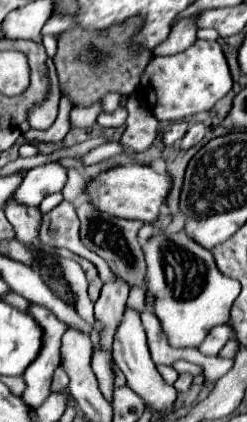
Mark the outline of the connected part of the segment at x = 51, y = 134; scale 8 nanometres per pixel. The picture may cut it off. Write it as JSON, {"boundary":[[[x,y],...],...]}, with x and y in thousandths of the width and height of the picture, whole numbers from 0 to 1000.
{"boundary":[[[247,227],[239,239],[235,275],[219,294],[190,308],[121,306],[97,318],[101,332],[134,339],[235,339],[255,332],[283,308],[279,273],[291,258],[275,230]]]}

